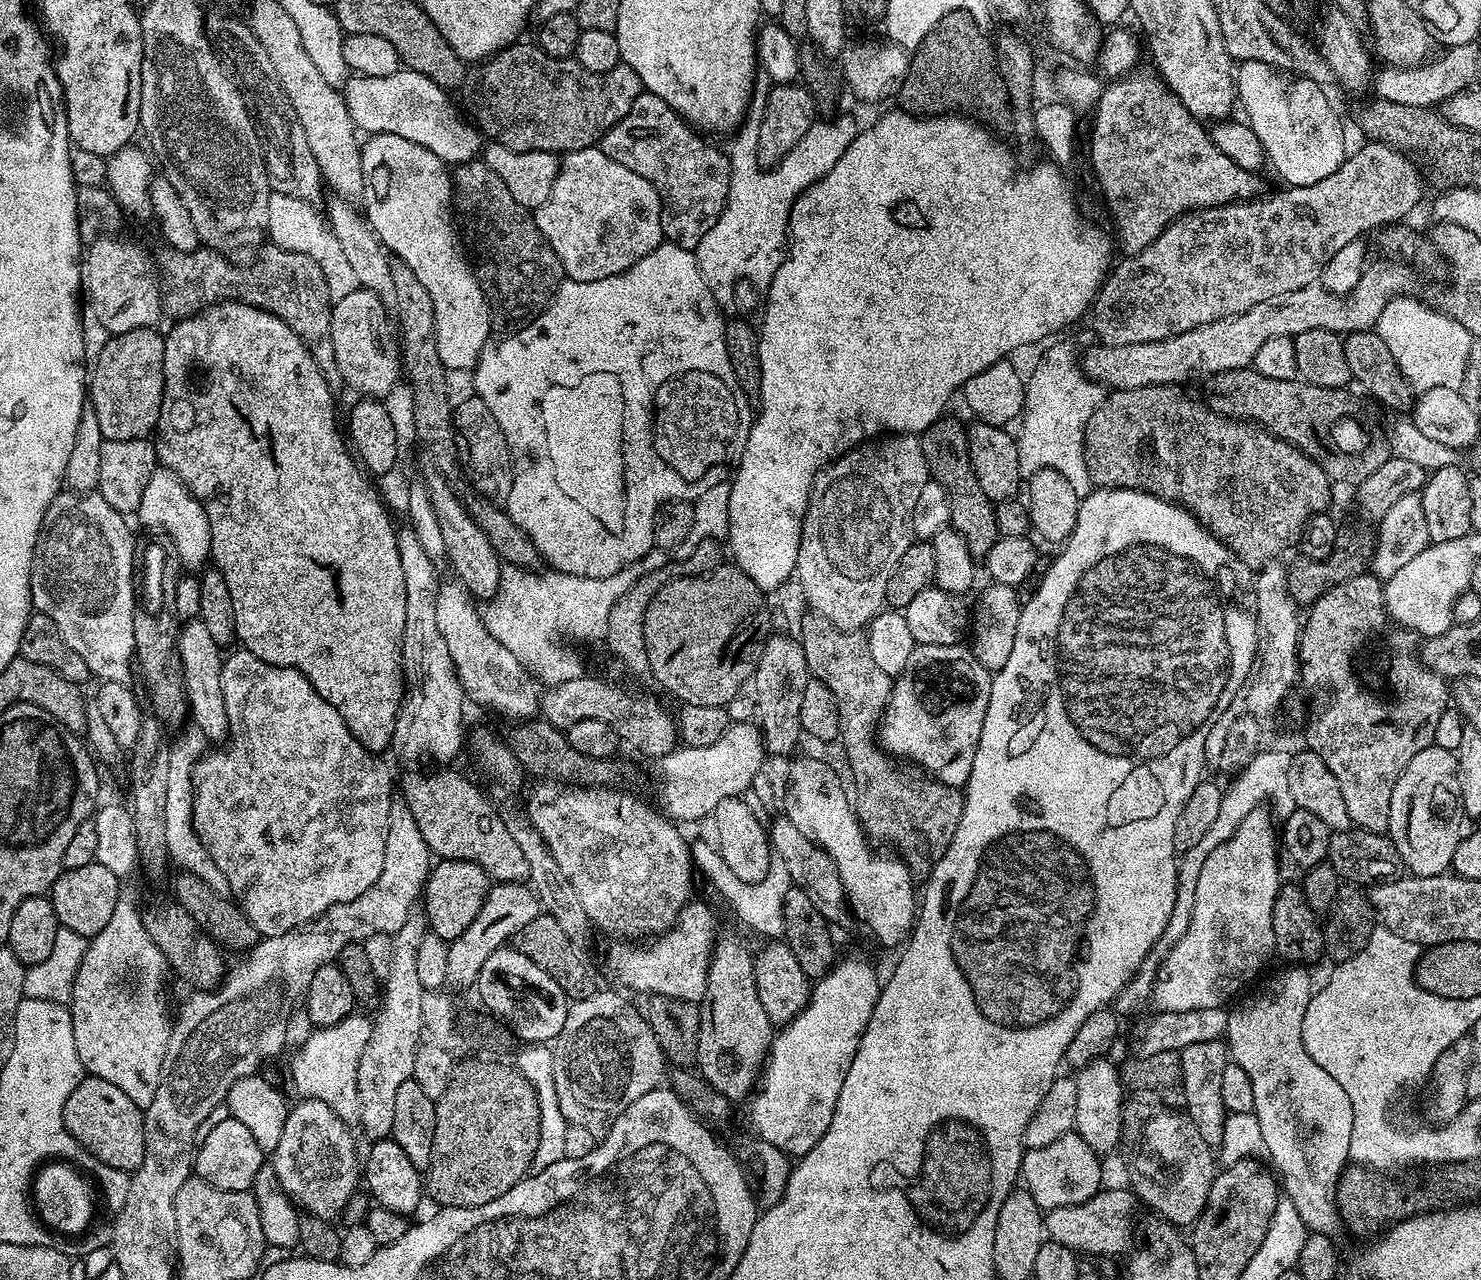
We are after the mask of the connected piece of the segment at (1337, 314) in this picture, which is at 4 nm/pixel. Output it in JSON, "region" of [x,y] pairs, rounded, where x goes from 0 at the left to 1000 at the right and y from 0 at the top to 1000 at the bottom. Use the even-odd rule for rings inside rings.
{"region":[[[935,205],[937,206],[924,205],[921,210],[920,217],[917,220],[915,228],[911,228],[910,231],[901,231],[893,221],[889,220],[885,223],[879,223],[876,227],[871,227],[871,230],[863,230],[863,233],[855,233],[849,236],[849,239],[844,239],[839,245],[833,245],[828,248],[822,248],[816,253],[809,255],[806,258],[801,258],[801,261],[793,261],[787,266],[782,267],[768,267],[768,269],[748,269],[737,271],[730,280],[730,287],[735,296],[741,300],[745,301],[746,304],[766,305],[773,303],[780,300],[799,301],[799,297],[804,294],[815,295],[827,291],[828,289],[836,289],[843,287],[849,277],[849,273],[858,264],[864,263],[875,263],[876,261],[882,261],[882,258],[898,258],[910,261],[911,259],[923,259],[928,257],[933,242],[936,241],[936,236],[939,236],[942,231],[947,231],[951,227],[953,222],[953,216],[951,213],[951,207],[948,205]]]}

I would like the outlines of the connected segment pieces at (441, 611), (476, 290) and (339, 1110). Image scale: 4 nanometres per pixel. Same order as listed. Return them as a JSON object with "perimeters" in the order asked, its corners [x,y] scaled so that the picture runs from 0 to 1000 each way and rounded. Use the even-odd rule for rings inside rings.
{"perimeters":[[[[307,452],[300,452],[296,461],[296,492],[298,492],[298,498],[301,498],[301,506],[308,521],[313,543],[317,548],[325,550],[327,553],[333,553],[338,559],[344,559],[344,563],[350,564],[361,560],[366,553],[366,538],[359,525],[354,522],[339,502],[336,502],[331,492],[328,492],[325,477],[321,475],[322,470],[316,463],[313,456]]],[[[253,104],[249,105],[245,110],[243,120],[244,120],[244,139],[246,140],[245,168],[261,196],[267,202],[274,205],[277,211],[280,211],[280,215],[284,219],[285,223],[288,223],[290,234],[293,235],[296,280],[298,280],[300,288],[306,291],[307,290],[315,290],[315,291],[321,288],[325,273],[331,268],[330,262],[332,259],[333,245],[327,235],[327,227],[325,227],[321,213],[319,211],[314,191],[307,174],[305,138],[303,129],[290,116],[281,111],[277,111],[276,109],[268,105]]],[[[238,792],[222,803],[213,803],[205,816],[196,823],[197,847],[203,853],[202,855],[220,861],[220,864],[223,864],[223,867],[236,880],[243,874],[243,859],[240,851],[242,830],[250,814],[251,807],[251,797]]]]}

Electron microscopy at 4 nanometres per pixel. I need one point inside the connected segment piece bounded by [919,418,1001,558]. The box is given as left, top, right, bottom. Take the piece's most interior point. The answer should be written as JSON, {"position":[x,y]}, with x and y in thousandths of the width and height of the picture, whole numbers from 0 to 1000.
{"position":[638,346]}

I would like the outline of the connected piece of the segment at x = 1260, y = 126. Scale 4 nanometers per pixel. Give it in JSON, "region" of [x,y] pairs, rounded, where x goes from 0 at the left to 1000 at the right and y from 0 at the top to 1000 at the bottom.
{"region":[[[846,47],[837,48],[833,56],[835,64],[835,78],[840,84],[839,93],[849,105],[849,111],[853,116],[853,121],[856,127],[868,141],[868,145],[876,147],[876,145],[887,145],[887,142],[893,142],[893,139],[901,136],[903,130],[909,123],[907,119],[907,100],[905,98],[905,91],[901,82],[897,79],[895,70],[888,66],[885,61],[868,58],[855,48]]]}

